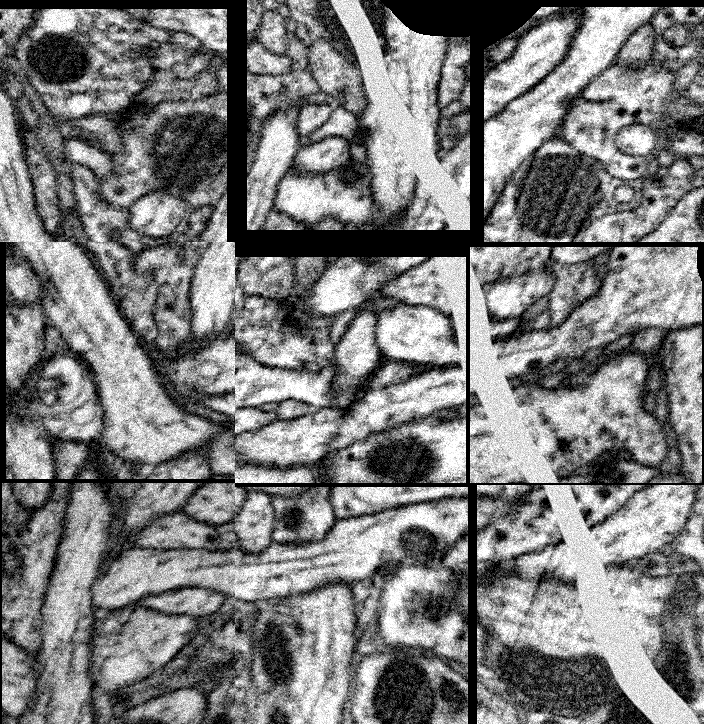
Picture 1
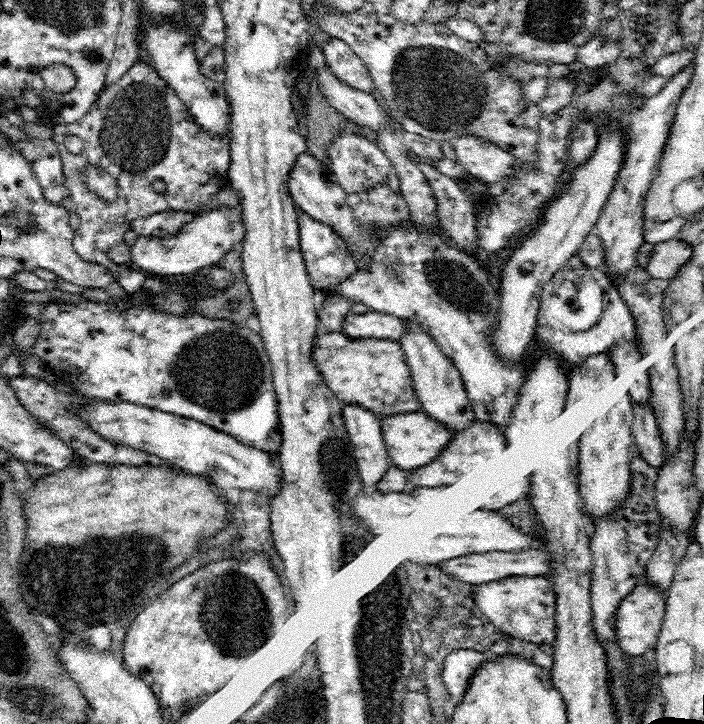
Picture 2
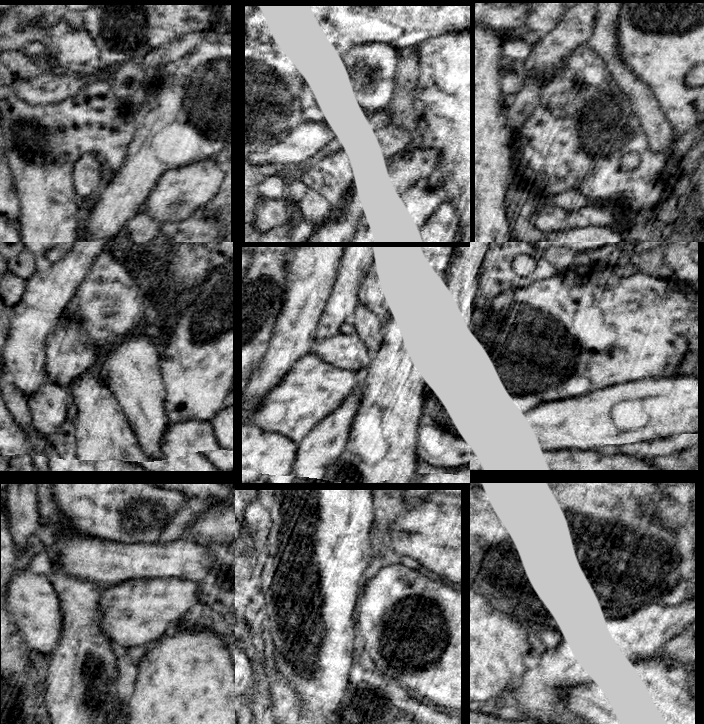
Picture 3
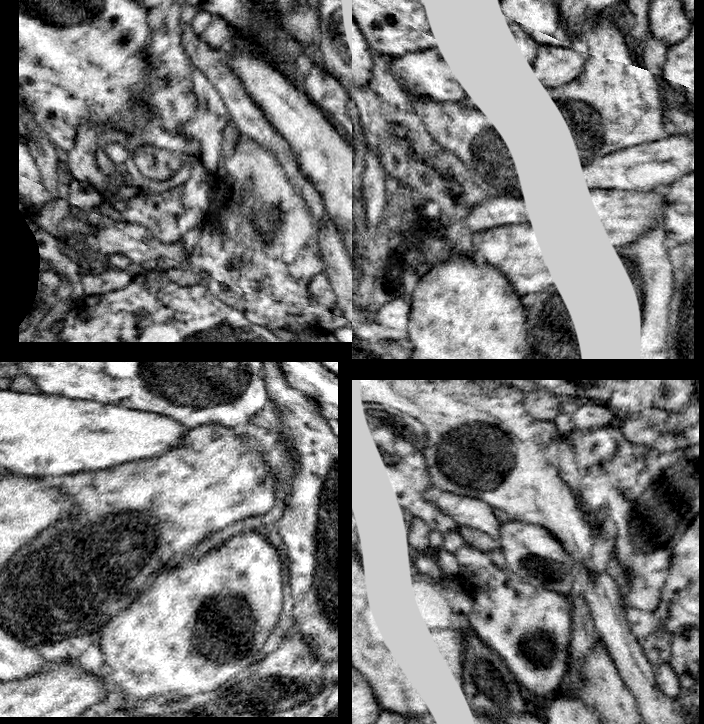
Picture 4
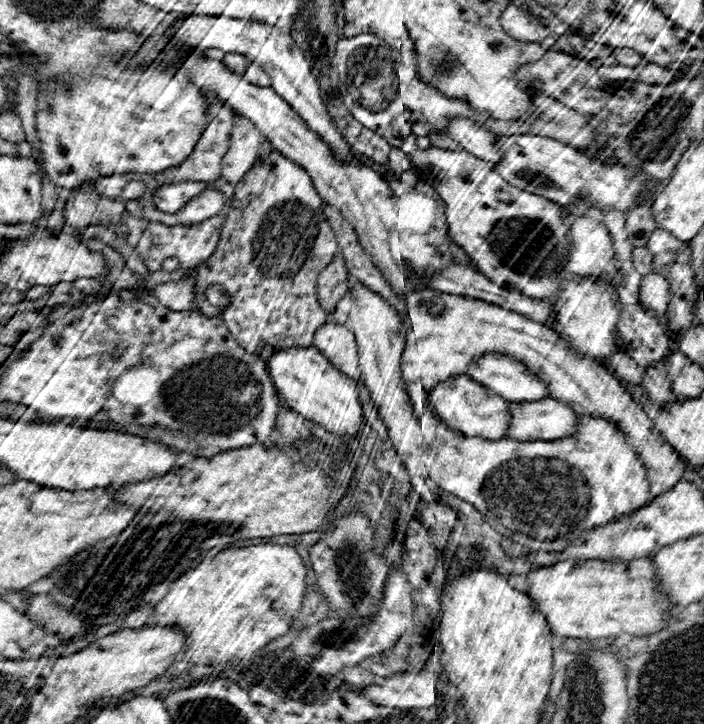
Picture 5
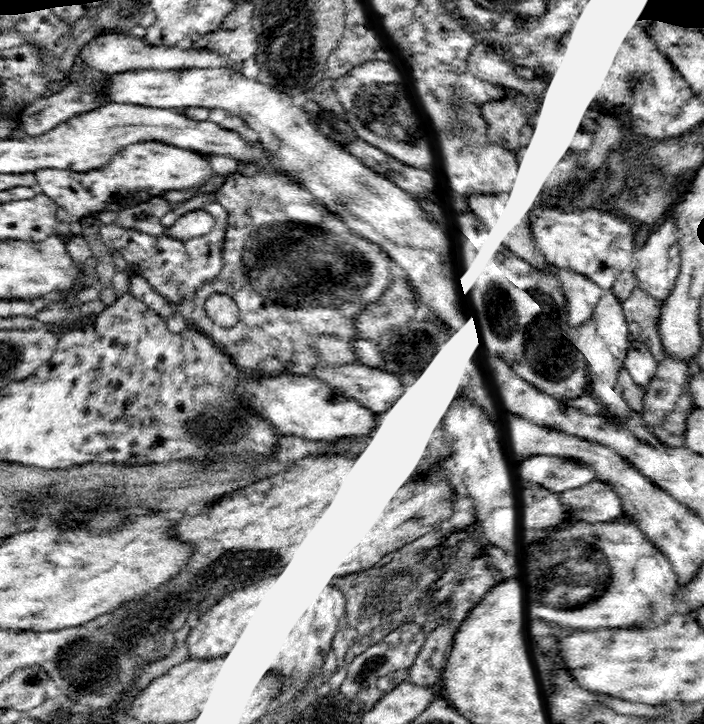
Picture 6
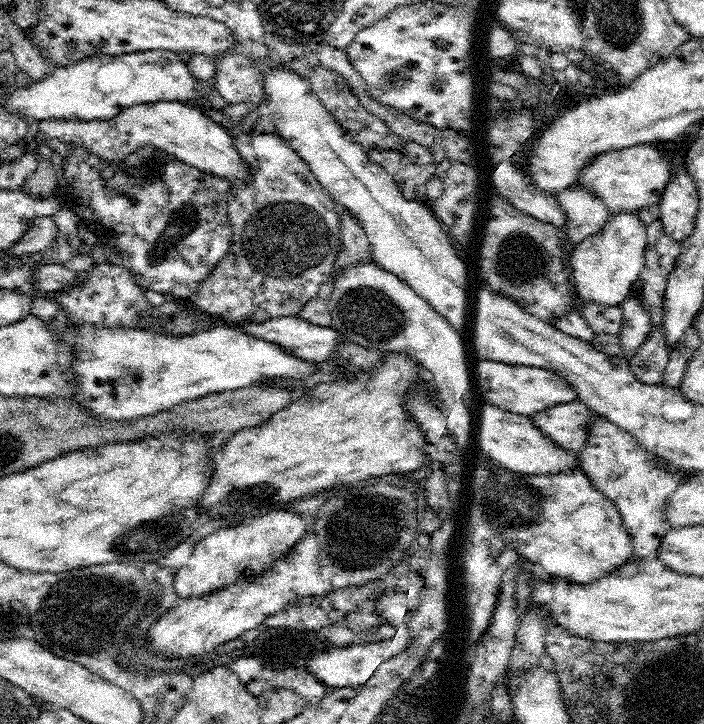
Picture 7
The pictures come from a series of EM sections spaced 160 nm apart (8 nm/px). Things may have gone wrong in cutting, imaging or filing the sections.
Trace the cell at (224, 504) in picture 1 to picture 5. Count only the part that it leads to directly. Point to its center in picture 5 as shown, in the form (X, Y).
(460, 402)

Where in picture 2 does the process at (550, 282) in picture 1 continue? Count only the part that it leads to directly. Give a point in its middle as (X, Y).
(159, 225)

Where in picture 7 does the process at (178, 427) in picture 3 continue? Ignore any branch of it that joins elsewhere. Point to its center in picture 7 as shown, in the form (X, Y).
(566, 425)

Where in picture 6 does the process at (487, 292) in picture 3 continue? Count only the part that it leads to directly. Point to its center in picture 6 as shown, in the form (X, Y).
(286, 259)

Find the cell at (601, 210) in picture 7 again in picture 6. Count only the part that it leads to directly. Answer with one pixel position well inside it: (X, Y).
(581, 294)

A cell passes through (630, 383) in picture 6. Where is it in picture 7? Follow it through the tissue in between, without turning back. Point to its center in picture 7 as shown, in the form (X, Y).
(604, 319)

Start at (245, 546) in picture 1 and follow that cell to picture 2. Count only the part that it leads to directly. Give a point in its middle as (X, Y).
(365, 430)

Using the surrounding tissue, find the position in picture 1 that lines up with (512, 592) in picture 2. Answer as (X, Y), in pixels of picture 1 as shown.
(134, 634)

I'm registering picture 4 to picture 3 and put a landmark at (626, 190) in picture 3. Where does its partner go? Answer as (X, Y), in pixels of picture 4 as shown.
(117, 183)

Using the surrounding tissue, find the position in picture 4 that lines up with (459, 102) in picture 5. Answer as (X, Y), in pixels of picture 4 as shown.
(487, 491)

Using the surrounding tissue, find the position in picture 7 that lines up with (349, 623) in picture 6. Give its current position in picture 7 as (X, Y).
(315, 570)

